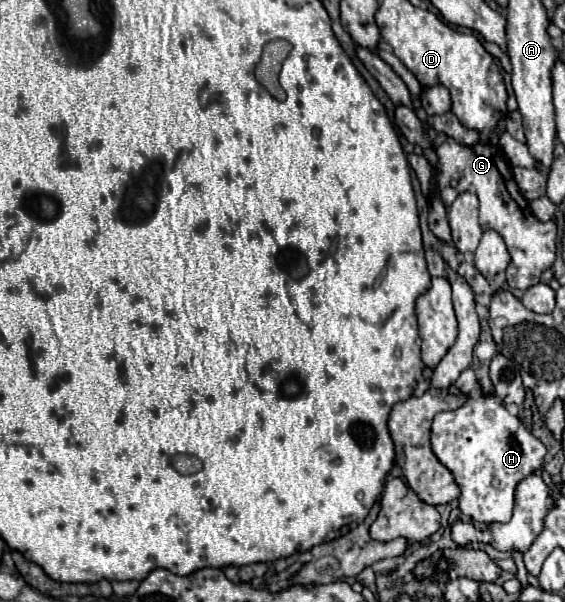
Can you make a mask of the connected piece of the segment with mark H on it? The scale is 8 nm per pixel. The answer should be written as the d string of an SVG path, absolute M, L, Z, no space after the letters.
M480 393L478 397L468 397L468 401L456 411L438 413L432 423L430 441L432 451L436 453L440 463L444 463L454 473L454 479L460 485L462 495L458 499L458 507L466 517L478 523L506 523L514 507L514 487L518 485L518 481L540 469L546 455L546 447L524 427L524 423L520 423L518 417L512 417L498 399L484 393Z

